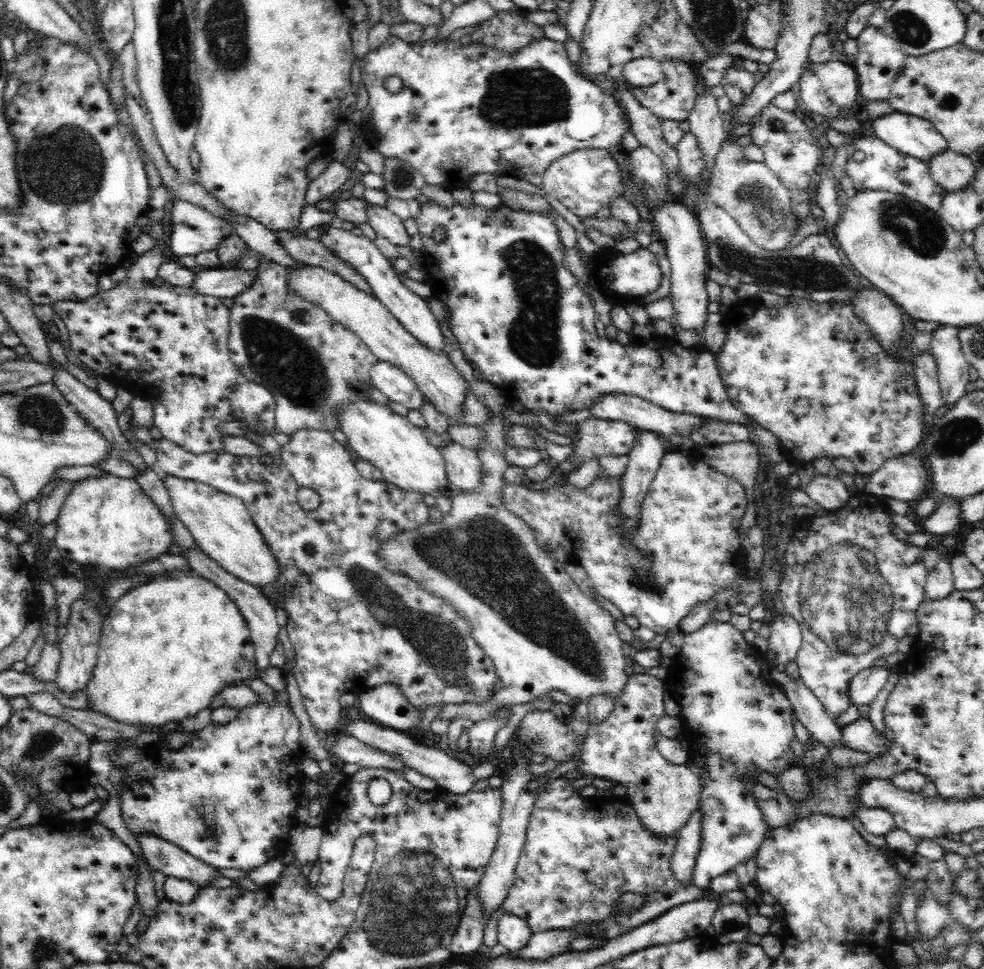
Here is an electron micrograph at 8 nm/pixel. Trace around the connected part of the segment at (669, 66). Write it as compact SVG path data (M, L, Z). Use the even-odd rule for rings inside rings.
M669 59L660 64L663 80L646 88L630 88L630 91L640 105L659 119L687 120L696 98L695 75L680 59Z

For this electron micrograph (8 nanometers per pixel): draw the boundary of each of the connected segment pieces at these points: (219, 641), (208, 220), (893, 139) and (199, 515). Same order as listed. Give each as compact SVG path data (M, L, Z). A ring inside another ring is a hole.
M174 571L156 576L154 582L151 581L146 583L146 586L138 586L134 590L129 590L117 601L113 602L112 605L113 607L111 610L108 610L107 617L103 622L96 666L93 666L92 676L88 678L86 686L82 688L84 699L86 699L86 708L84 710L91 710L102 716L108 716L108 718L116 722L122 722L122 724L139 724L157 727L162 727L170 722L180 724L182 720L189 716L196 716L202 710L210 710L215 696L219 695L224 689L227 689L228 686L250 686L253 680L259 678L255 647L252 644L251 634L242 614L221 588L218 588L216 584L210 582L208 579L202 578L194 571Z
M174 199L170 214L170 235L166 251L178 258L186 254L195 256L214 250L222 238L234 232L234 227L202 207Z
M892 110L867 119L866 127L870 127L872 137L922 162L926 163L930 156L948 149L945 139L940 137L933 124L918 116Z
M172 475L162 478L173 512L191 533L199 550L236 579L257 589L271 585L281 573L276 556L272 555L264 536L246 511L240 498L229 496L212 486Z

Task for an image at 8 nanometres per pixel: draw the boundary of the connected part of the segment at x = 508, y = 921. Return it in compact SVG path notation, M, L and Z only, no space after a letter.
M504 912L498 923L498 943L515 953L525 949L531 935L530 927L524 919Z

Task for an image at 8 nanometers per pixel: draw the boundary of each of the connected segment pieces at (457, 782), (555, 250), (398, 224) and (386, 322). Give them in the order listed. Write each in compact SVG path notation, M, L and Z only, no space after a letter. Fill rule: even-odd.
M362 719L350 722L346 726L347 732L355 736L360 742L371 744L374 748L382 750L386 753L392 753L396 757L400 757L403 763L409 768L432 778L438 787L452 794L465 795L472 791L474 784L478 781L474 777L473 765L469 761L462 760L456 754L452 754L442 748L434 749L433 747L425 747L418 745L416 740L408 737L403 731L397 731L388 727L380 726L375 722L362 721Z
M435 201L420 204L420 212L416 214L416 228L421 240L421 250L424 254L422 269L426 272L427 285L435 292L435 297L439 303L446 304L449 312L449 327L454 336L458 338L461 350L466 360L476 370L480 370L488 381L499 389L506 389L509 392L509 399L517 399L528 408L528 410L540 410L548 412L550 416L558 416L568 412L568 410L580 410L586 408L594 402L594 398L608 394L608 392L621 392L622 394L635 394L644 400L649 400L652 404L662 407L669 413L690 414L705 418L717 418L724 422L747 425L748 419L732 403L726 392L722 377L717 367L717 357L711 355L708 350L696 344L694 348L686 348L676 343L676 338L653 336L646 344L634 341L630 348L624 347L615 341L610 341L604 337L600 339L596 335L594 322L597 315L594 312L590 299L582 293L577 285L577 279L564 267L562 256L564 247L558 237L558 229L550 216L540 214L536 210L516 210L514 207L498 204L493 208L484 207L475 203L461 204L453 202L451 206L441 207ZM442 227L445 231L445 238L440 242L434 239L436 228Z
M368 203L366 211L366 223L375 232L384 238L388 238L395 246L406 246L408 244L408 234L402 225L401 218L390 212L385 205L375 205Z
M294 262L287 268L286 287L292 295L308 303L318 305L333 322L339 322L345 329L354 333L379 361L391 362L399 366L427 398L450 422L460 424L456 414L464 404L467 381L460 376L446 353L436 353L418 344L416 338L408 334L400 321L372 294L357 289L332 272L320 266Z

